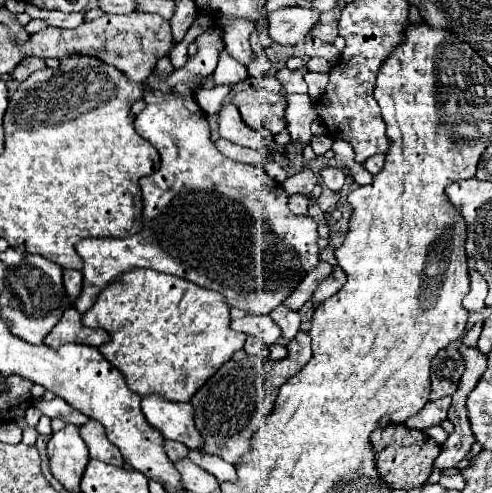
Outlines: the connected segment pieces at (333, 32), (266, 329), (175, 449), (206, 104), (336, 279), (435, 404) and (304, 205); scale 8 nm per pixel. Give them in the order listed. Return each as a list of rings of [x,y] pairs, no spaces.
[[[319,22],[313,26],[313,30],[311,30],[311,36],[313,38],[319,38],[319,40],[323,40],[323,42],[333,42],[335,38],[337,38],[337,22],[323,22],[321,24],[321,28],[319,28]]]
[[[247,314],[239,320],[233,320],[231,328],[237,332],[243,332],[243,334],[253,334],[253,336],[261,338],[265,344],[275,344],[277,338],[281,336],[281,328],[277,324],[273,324],[271,316]]]
[[[165,440],[165,452],[171,460],[179,460],[179,458],[185,458],[187,456],[187,448],[181,444],[181,442],[173,442],[173,440]]]
[[[221,86],[221,88],[211,88],[206,90],[199,88],[195,91],[195,100],[201,110],[205,114],[215,114],[219,108],[221,108],[221,102],[225,100],[225,96],[229,94],[229,86]]]
[[[335,266],[333,274],[331,274],[329,278],[325,278],[325,280],[317,286],[317,290],[315,290],[315,294],[313,294],[313,300],[311,300],[313,308],[317,308],[323,300],[327,300],[327,298],[331,298],[333,294],[337,294],[343,284],[345,284],[345,274],[343,274],[343,270],[341,270],[339,266]]]
[[[439,398],[439,400],[427,402],[425,408],[421,408],[419,414],[405,420],[405,426],[415,428],[415,430],[425,430],[429,426],[441,424],[447,418],[449,406],[451,406],[451,398]]]
[[[303,194],[289,196],[289,210],[291,212],[295,212],[295,214],[307,214],[307,208],[309,208],[307,196],[303,196]]]

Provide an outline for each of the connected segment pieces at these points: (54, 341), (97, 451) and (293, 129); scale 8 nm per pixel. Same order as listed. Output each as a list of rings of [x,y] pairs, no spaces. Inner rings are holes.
[[[69,308],[61,320],[57,322],[57,326],[49,332],[49,336],[45,338],[47,346],[61,346],[67,342],[77,342],[77,344],[89,344],[89,346],[101,346],[105,342],[109,342],[109,334],[101,328],[87,328],[81,322],[81,314],[75,312],[75,308]]]
[[[89,420],[85,426],[81,426],[81,438],[89,448],[89,456],[103,460],[113,466],[123,466],[123,456],[121,452],[107,440],[105,428],[97,420]]]
[[[289,94],[287,96],[287,130],[291,134],[291,144],[305,146],[311,142],[313,134],[309,130],[311,122],[317,120],[315,102],[307,94]]]

